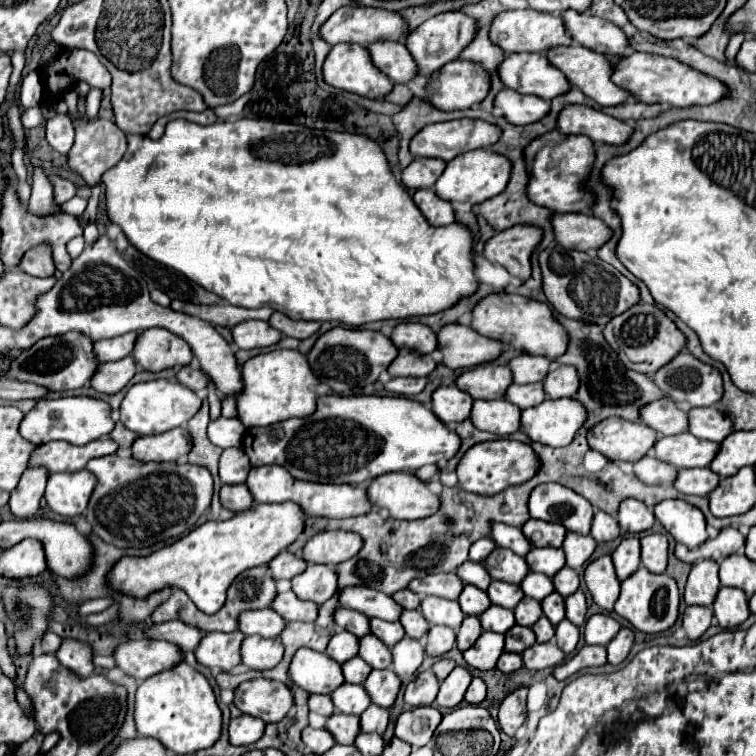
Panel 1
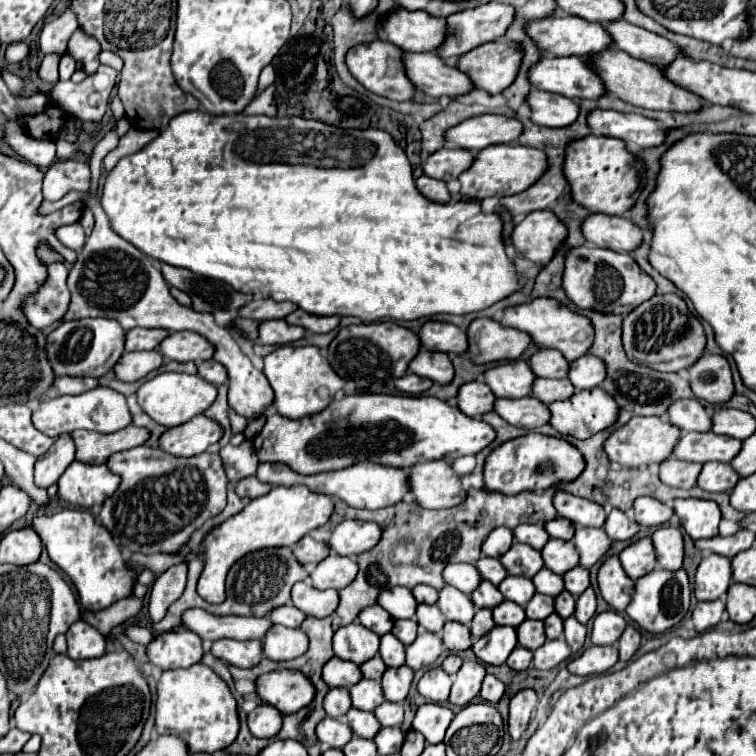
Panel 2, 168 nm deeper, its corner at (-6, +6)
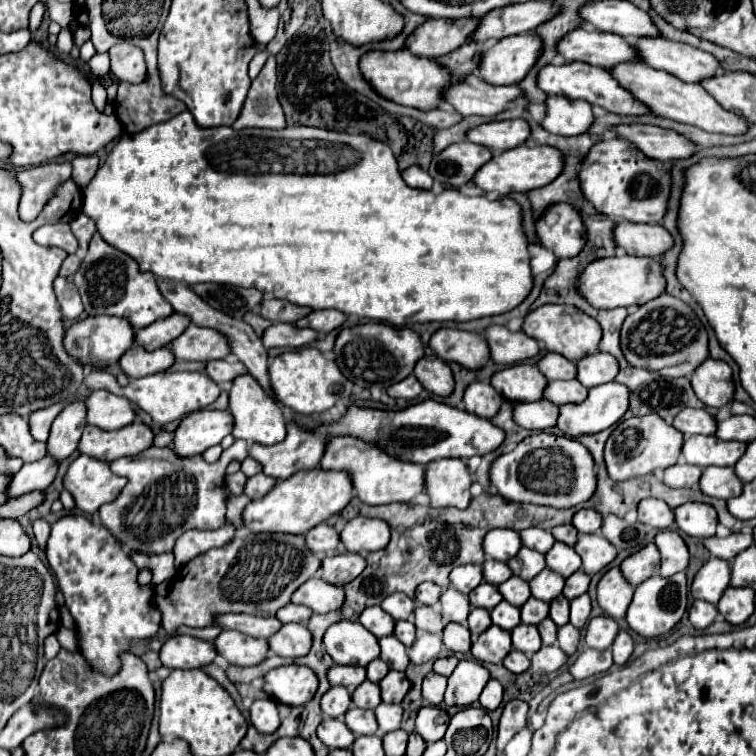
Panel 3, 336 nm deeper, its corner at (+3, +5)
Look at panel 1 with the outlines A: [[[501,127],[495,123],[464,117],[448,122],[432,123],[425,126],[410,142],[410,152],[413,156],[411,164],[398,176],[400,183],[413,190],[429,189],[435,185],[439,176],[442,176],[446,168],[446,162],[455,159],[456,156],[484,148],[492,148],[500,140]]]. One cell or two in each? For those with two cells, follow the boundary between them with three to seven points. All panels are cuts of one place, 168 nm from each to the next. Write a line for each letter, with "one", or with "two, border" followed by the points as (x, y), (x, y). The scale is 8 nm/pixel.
A: two, border (413, 157), (436, 157), (445, 162)

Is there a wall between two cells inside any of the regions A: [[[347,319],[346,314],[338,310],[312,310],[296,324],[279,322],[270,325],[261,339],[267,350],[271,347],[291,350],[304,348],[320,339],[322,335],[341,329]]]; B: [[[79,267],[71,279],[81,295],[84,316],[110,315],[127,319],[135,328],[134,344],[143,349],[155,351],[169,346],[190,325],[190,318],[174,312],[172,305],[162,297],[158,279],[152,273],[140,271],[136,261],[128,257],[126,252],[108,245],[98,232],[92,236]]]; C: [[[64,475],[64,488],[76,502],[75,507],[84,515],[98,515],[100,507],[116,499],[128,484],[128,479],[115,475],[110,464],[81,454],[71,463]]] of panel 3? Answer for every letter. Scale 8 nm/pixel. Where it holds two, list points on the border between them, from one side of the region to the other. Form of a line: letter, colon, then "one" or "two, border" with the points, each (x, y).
A: two, border (294, 324), (300, 327), (309, 327), (322, 334)
B: two, border (175, 312), (164, 318), (158, 318), (150, 324), (135, 330)
C: one

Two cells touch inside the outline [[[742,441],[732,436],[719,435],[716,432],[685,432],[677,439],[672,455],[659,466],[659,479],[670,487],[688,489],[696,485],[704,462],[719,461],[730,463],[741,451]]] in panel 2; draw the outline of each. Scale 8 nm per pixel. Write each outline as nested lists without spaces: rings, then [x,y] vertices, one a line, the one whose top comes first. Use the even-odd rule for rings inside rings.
[[[685,432],[677,439],[672,456],[687,462],[730,463],[741,451],[742,441],[716,432]]]
[[[670,455],[659,466],[659,479],[670,487],[688,489],[696,485],[701,472],[700,463],[679,460]]]

